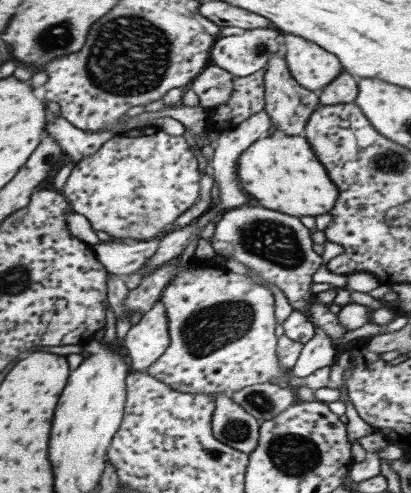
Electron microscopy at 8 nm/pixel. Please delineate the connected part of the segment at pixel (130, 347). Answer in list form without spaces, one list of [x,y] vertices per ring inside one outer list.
[[[155,302],[137,324],[128,329],[120,345],[133,371],[145,371],[156,362],[169,345],[164,306]]]

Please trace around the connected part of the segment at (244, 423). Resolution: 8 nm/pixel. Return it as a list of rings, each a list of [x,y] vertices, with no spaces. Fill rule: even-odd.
[[[223,393],[215,394],[215,406],[211,414],[212,436],[248,455],[257,445],[260,422]]]

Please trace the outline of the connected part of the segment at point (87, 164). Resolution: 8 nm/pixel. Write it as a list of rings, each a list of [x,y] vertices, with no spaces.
[[[141,126],[123,130],[106,140],[93,154],[77,161],[60,192],[71,211],[84,216],[94,231],[105,232],[111,240],[159,240],[166,234],[163,230],[197,201],[202,177],[197,160],[181,135],[170,136],[157,127]]]

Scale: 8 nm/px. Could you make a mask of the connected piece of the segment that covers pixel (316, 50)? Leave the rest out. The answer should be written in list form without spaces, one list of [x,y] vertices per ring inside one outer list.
[[[284,33],[283,46],[289,74],[307,90],[321,90],[341,73],[338,58],[309,40]]]

